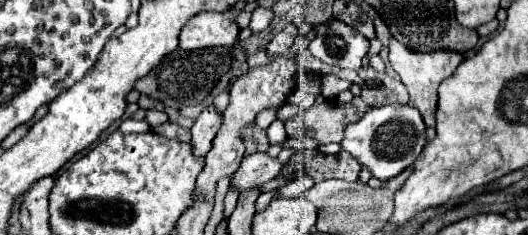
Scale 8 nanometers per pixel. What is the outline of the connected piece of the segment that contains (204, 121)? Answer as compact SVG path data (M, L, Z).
M212 104L206 106L192 126L192 146L196 156L206 156L210 152L212 140L220 126L222 126L222 114L218 114Z

